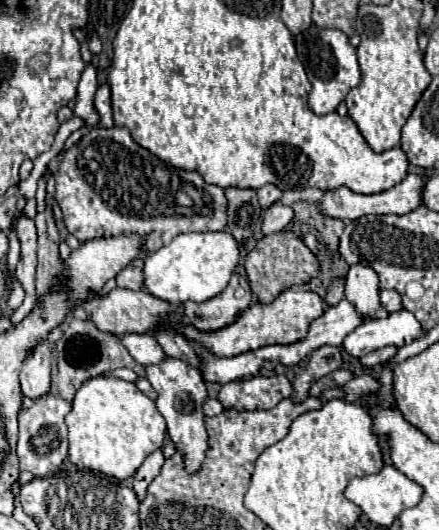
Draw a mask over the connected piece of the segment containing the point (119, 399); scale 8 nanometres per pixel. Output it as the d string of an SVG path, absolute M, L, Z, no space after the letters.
M112 376L90 378L78 388L72 410L66 416L66 426L70 462L80 470L102 472L118 480L130 478L148 454L162 448L166 438L166 422L156 404L136 384Z

